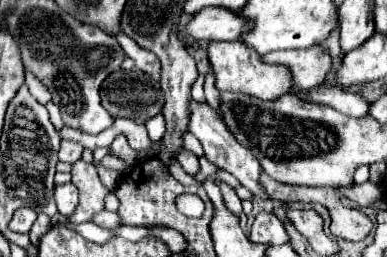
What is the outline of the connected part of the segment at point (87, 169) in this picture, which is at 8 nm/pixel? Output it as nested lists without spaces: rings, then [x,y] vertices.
[[[76,161],[72,165],[71,181],[78,187],[79,203],[68,219],[74,224],[90,222],[94,213],[102,211],[102,203],[108,195],[108,189],[100,183],[96,167],[86,161]]]

